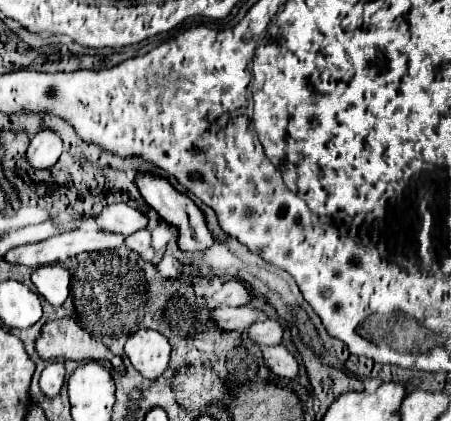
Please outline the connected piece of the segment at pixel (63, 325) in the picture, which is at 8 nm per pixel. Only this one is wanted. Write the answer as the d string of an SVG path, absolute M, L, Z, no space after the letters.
M73 317L51 321L43 327L37 341L37 353L41 359L71 359L71 361L111 361L117 371L123 371L121 357L113 355L101 341L95 341L83 331Z

